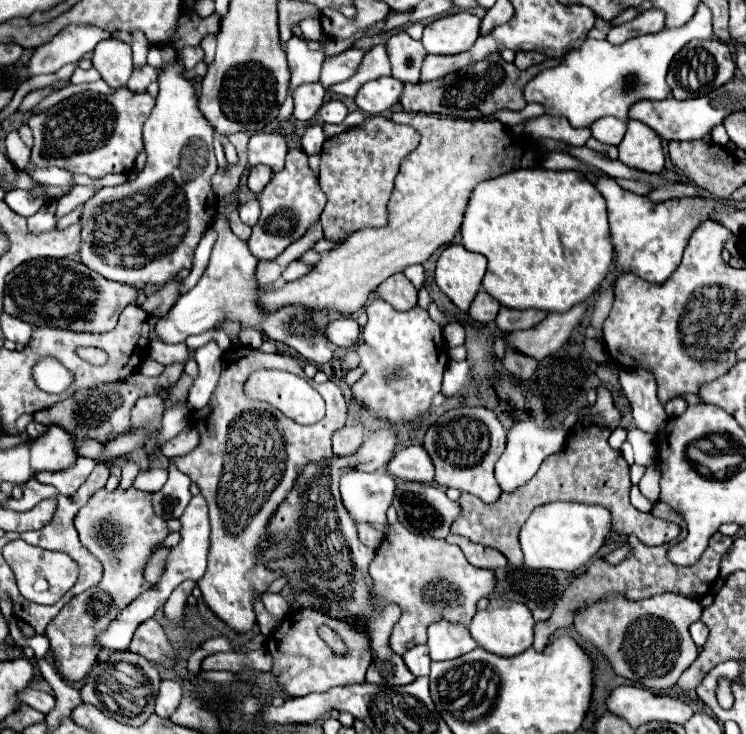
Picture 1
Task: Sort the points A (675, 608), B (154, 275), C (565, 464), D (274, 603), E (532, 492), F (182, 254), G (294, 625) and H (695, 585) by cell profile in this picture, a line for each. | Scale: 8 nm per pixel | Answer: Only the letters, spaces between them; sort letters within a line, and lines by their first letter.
A
B F
C E
D
G
H

